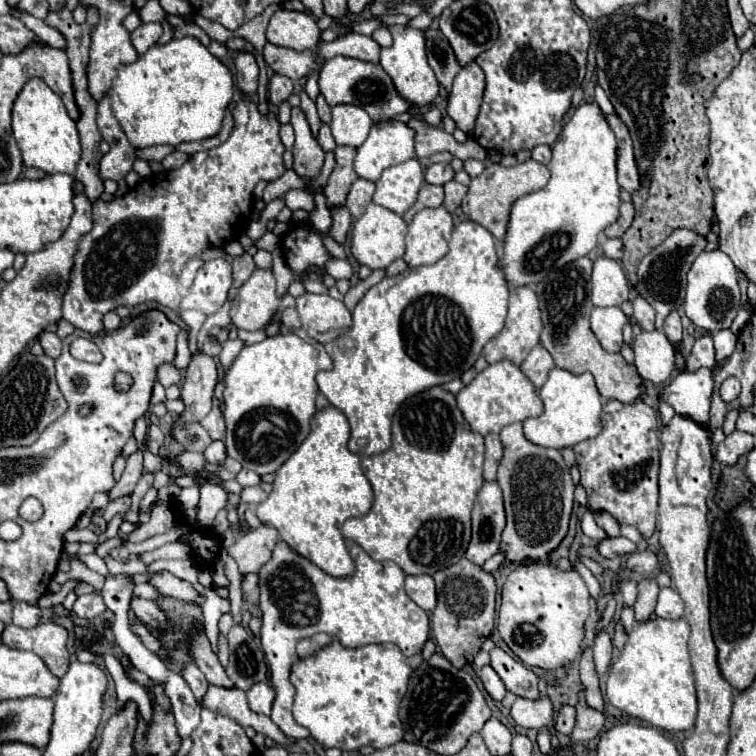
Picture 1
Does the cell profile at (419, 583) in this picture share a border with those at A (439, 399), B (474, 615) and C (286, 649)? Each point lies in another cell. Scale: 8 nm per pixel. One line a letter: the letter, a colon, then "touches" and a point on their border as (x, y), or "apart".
A: touches (420, 574)
B: touches (436, 593)
C: touches (413, 600)

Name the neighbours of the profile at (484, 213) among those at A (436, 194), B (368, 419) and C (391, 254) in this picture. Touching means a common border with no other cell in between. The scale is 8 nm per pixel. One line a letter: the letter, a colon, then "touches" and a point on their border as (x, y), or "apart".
A: apart
B: touches (486, 229)
C: apart

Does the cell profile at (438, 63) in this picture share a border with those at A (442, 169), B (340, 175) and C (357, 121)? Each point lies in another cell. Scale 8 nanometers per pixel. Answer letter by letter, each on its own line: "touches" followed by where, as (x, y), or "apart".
A: apart
B: apart
C: apart

